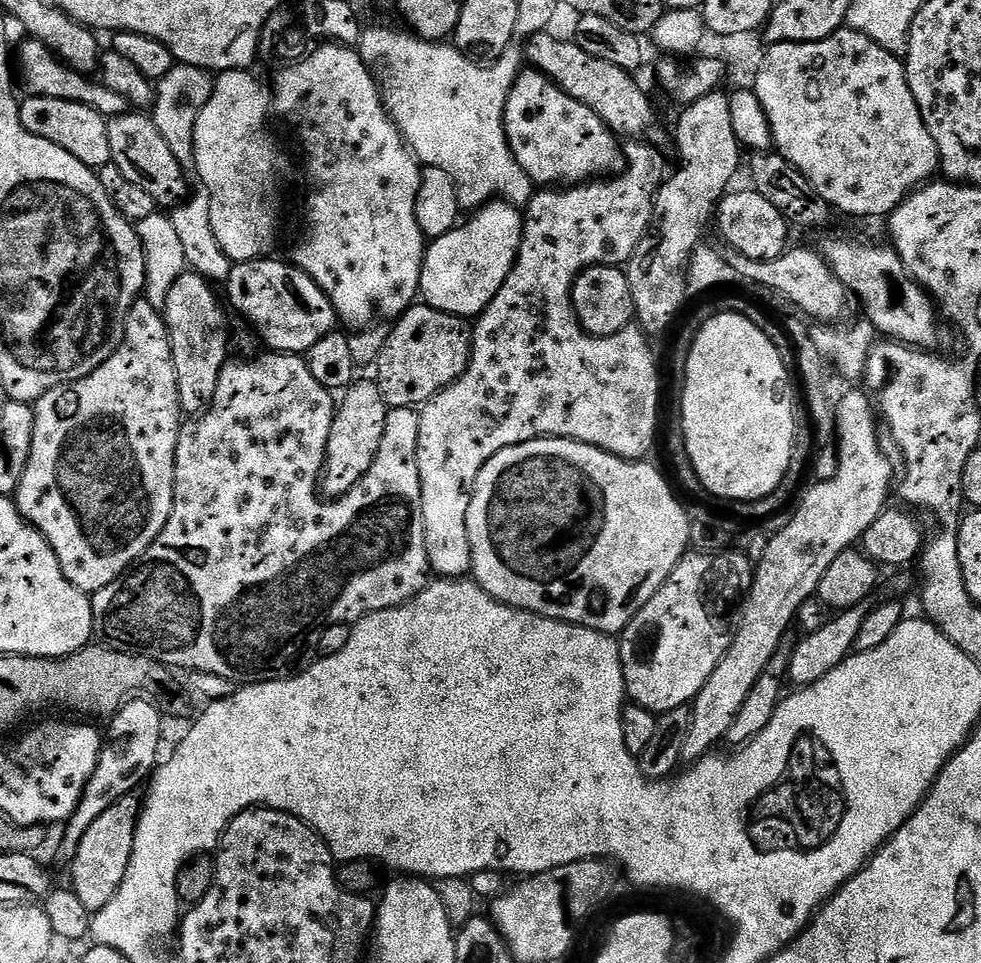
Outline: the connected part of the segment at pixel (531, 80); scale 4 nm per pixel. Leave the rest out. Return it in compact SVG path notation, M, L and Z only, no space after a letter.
M531 66L521 71L510 90L504 111L504 129L508 134L512 153L518 158L518 164L526 170L536 186L579 186L593 178L604 178L615 173L622 164L622 144L617 134L604 124L590 106L566 94L553 84L546 73L537 72Z

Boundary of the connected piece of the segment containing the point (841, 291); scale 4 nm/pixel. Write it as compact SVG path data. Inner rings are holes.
M789 247L788 251L778 260L761 262L749 260L743 267L745 277L757 280L757 285L766 288L777 288L797 308L805 312L805 317L813 316L816 322L836 322L848 308L849 293L844 283L836 277L834 270L819 251L812 248Z

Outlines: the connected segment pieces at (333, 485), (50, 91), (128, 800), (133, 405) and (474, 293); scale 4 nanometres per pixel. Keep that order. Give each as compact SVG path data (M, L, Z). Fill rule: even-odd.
M357 379L339 397L336 417L330 426L328 456L324 459L324 470L320 478L319 491L329 500L344 496L374 466L374 458L382 446L382 434L386 434L388 404L382 398L382 390L375 379Z
M35 38L25 39L25 44L14 52L14 72L18 77L18 84L21 89L25 88L28 96L45 96L62 100L72 106L83 106L85 109L93 108L103 118L122 116L129 111L129 104L122 94L114 94L103 82L97 82L89 78L85 73L76 72L69 68L51 48L47 48ZM80 104L85 104L80 105ZM88 107L88 108L87 108Z
M139 795L123 796L96 819L86 834L82 834L82 842L78 842L78 850L70 858L70 887L78 894L78 902L82 902L88 912L95 914L102 910L102 906L107 906L110 898L118 894L118 886L122 886L122 878L126 878L126 866L130 866L130 854L134 854L134 838L141 807Z
M144 298L137 300L130 310L128 320L124 324L124 340L118 346L118 350L110 354L105 364L98 366L98 370L94 370L90 375L82 377L77 384L58 386L45 394L42 399L35 401L34 438L30 446L28 465L14 493L16 508L24 515L28 523L33 524L44 535L46 542L50 542L62 566L62 574L66 574L68 581L76 588L82 589L85 594L95 594L124 575L143 556L144 551L154 542L154 538L158 538L158 534L166 526L172 513L174 482L176 481L176 447L180 437L181 423L180 395L174 374L168 328L164 325L161 309L150 306Z
M493 202L473 211L459 226L427 245L420 275L423 303L465 318L479 317L502 290L524 241L524 216L515 204Z

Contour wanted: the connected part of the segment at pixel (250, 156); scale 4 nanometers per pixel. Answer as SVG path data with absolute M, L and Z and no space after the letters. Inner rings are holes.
M232 68L215 77L209 101L198 114L193 132L194 172L200 175L202 188L209 192L210 226L218 246L233 263L258 260L269 255L276 231L280 228L280 191L284 188L284 171L288 160L274 133L268 129L270 92L252 77L251 71Z

